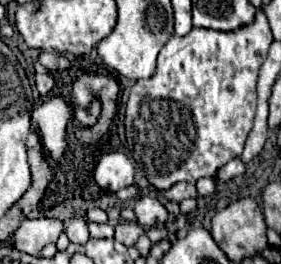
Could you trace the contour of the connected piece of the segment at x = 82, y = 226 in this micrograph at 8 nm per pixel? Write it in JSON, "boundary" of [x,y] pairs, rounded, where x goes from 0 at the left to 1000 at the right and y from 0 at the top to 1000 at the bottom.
{"boundary":[[[285,826],[235,833],[235,886],[242,886],[249,917],[263,917],[263,924],[306,924],[313,902],[320,902],[306,833],[285,833]]]}

